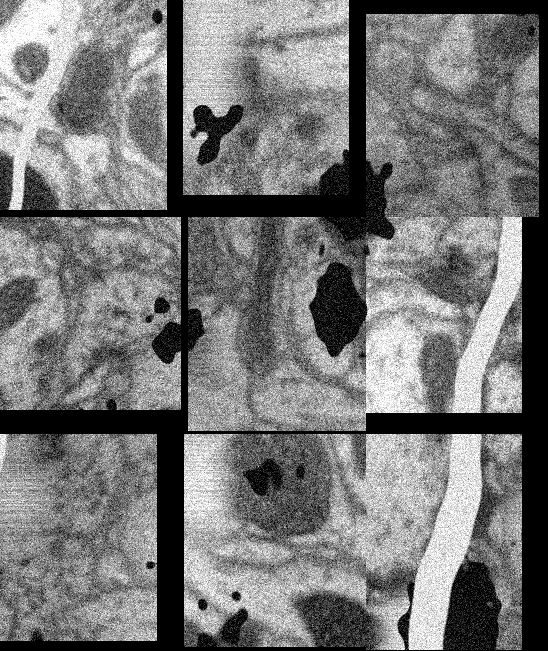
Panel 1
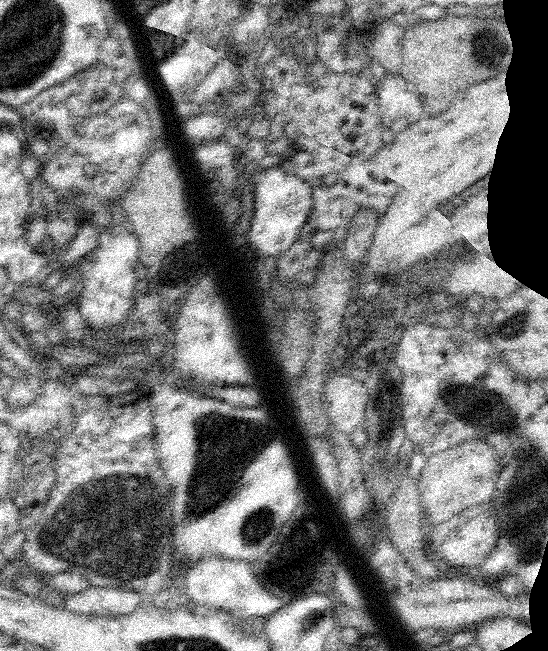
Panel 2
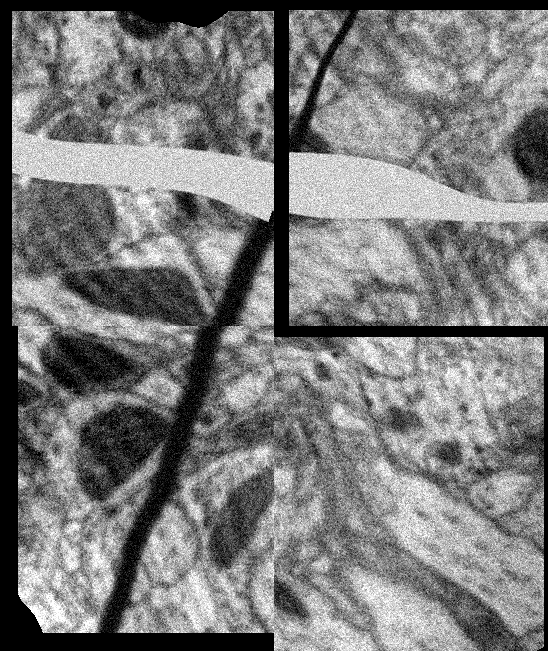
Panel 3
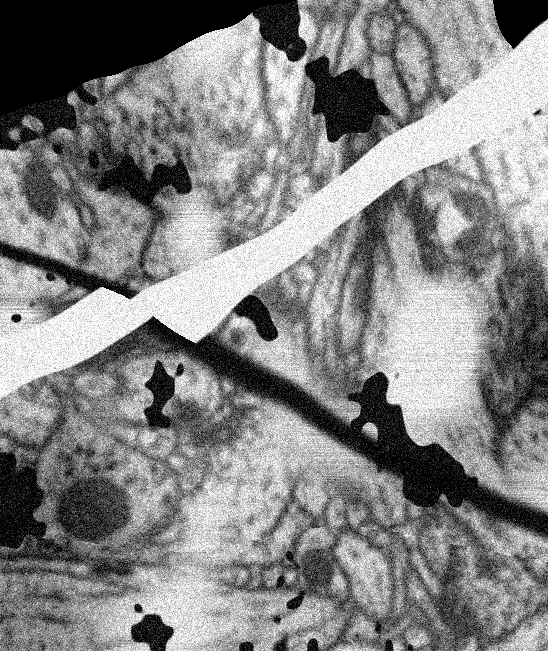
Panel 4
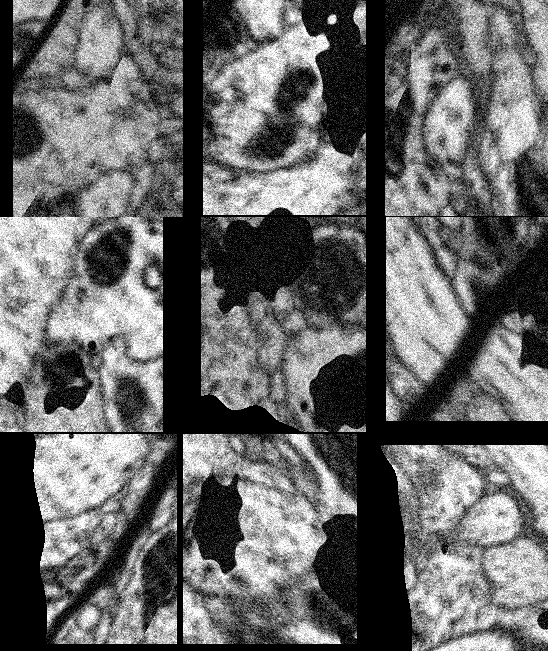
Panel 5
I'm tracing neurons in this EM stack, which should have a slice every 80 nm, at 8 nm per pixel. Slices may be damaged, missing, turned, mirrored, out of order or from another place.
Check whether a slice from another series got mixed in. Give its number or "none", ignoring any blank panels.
4

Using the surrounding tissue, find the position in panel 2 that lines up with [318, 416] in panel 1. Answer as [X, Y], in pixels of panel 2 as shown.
[439, 617]

